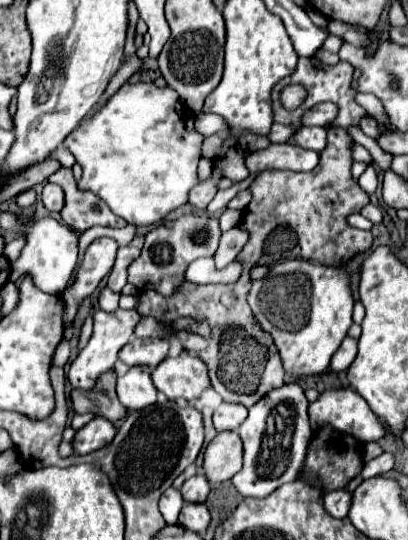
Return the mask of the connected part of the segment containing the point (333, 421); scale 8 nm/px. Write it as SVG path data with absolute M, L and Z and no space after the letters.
M329 389L329 391L323 391L317 401L309 403L309 419L311 419L313 431L317 431L321 425L329 423L337 431L349 433L349 435L357 437L363 443L367 443L367 441L379 441L387 433L387 429L379 421L379 417L371 411L371 407L365 403L365 399L357 391L353 391L353 389Z

